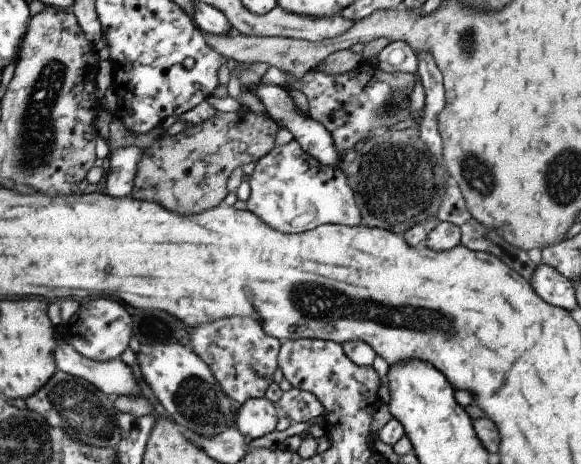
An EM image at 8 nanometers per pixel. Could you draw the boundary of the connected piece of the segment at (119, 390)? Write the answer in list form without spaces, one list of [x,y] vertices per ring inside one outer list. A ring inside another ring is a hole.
[[[58,336],[54,357],[59,371],[84,378],[101,392],[113,398],[142,395],[133,369],[120,358],[112,361],[94,361],[83,357],[70,344]]]

